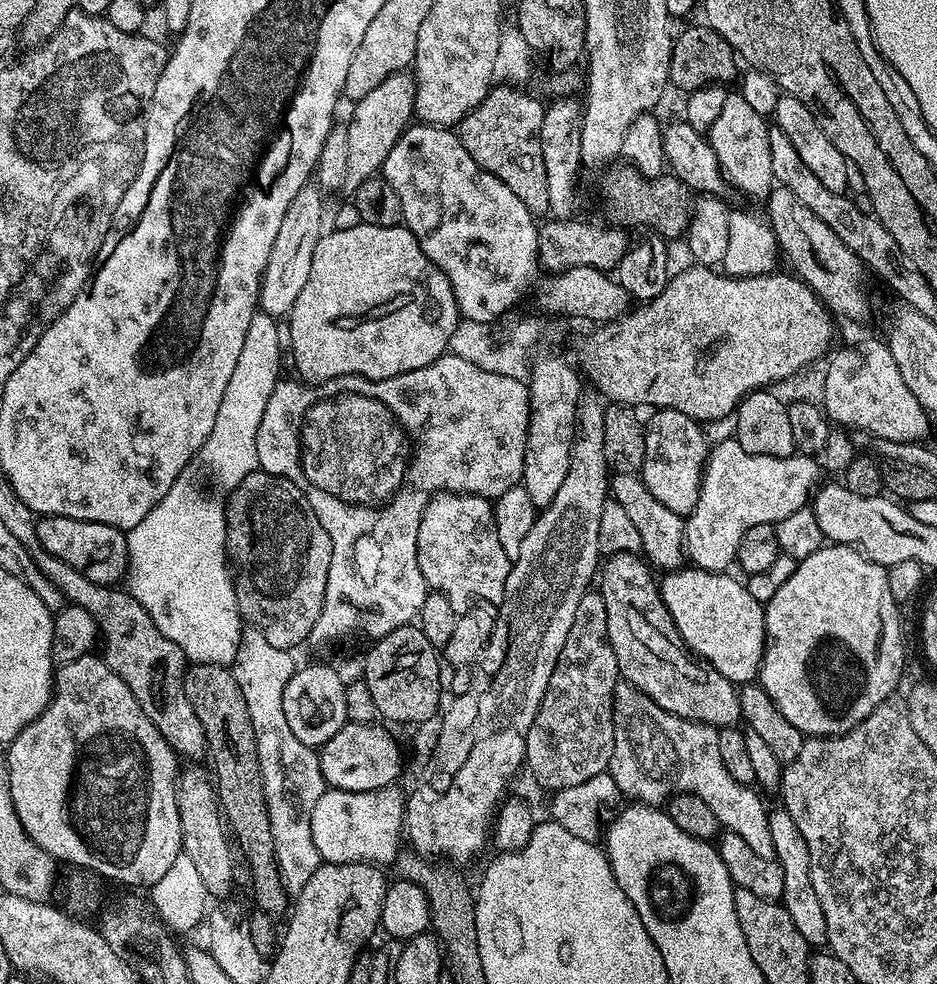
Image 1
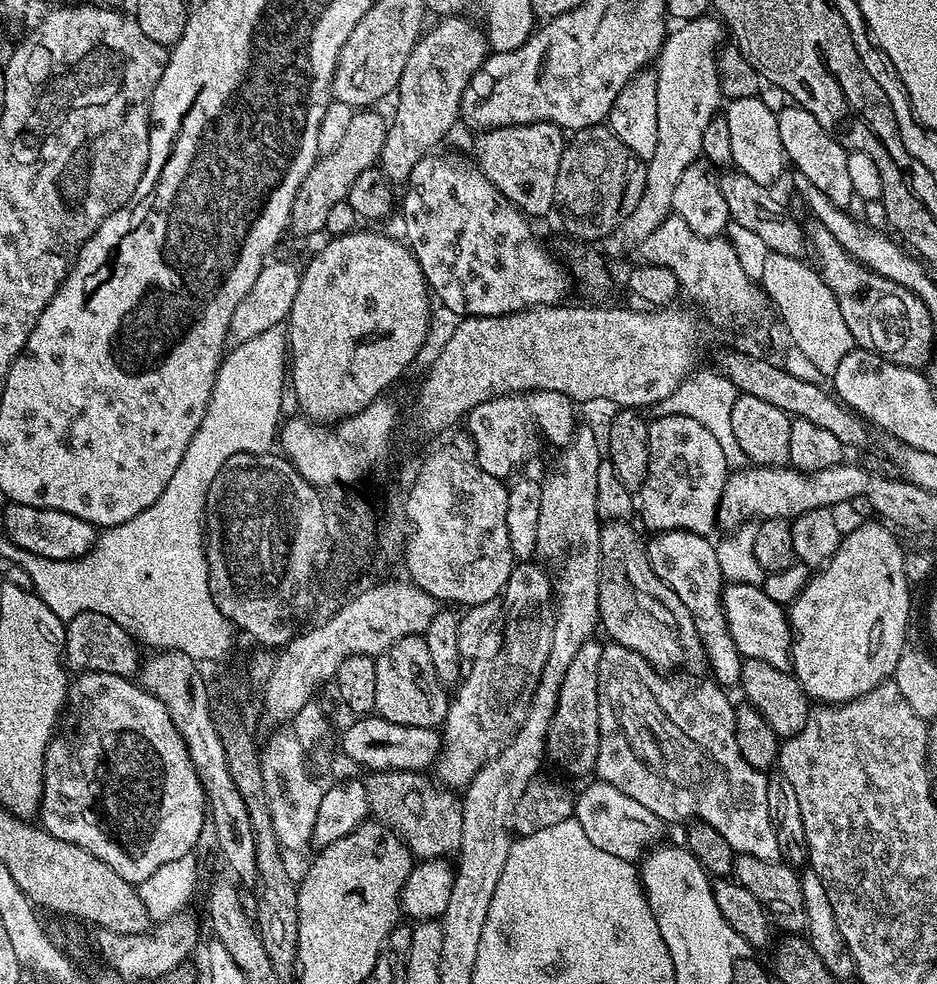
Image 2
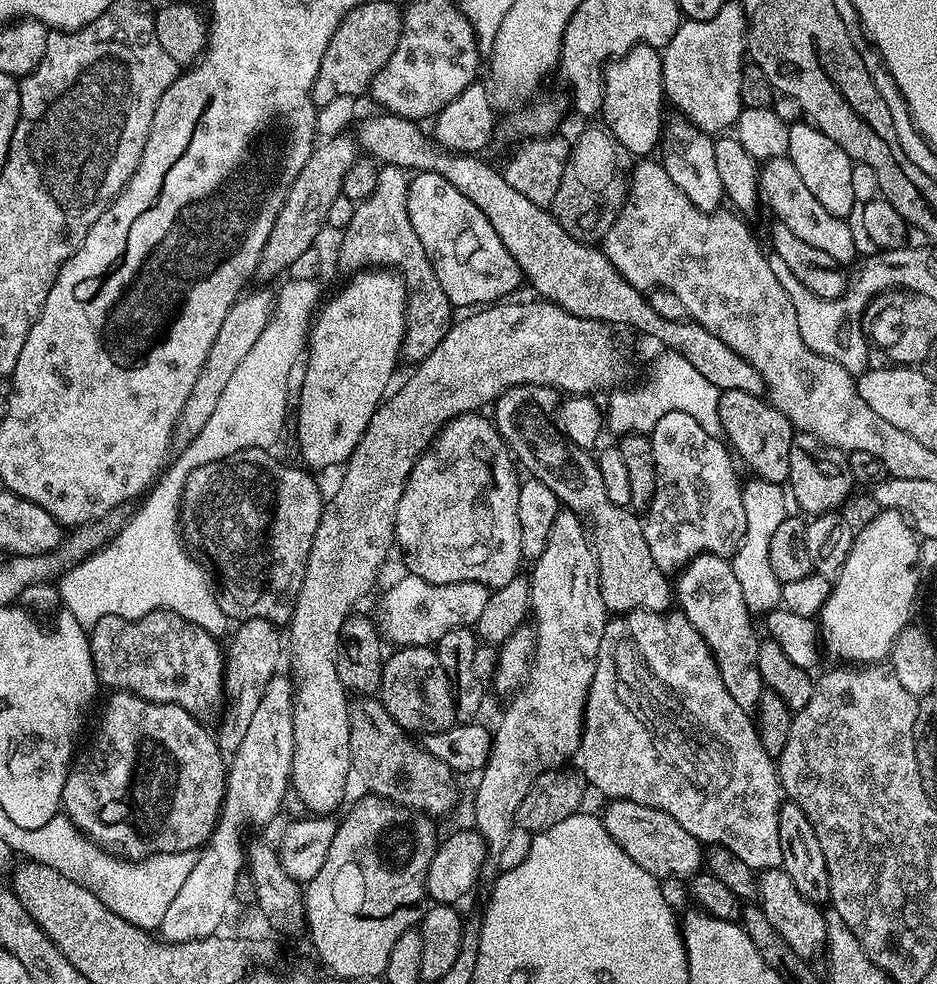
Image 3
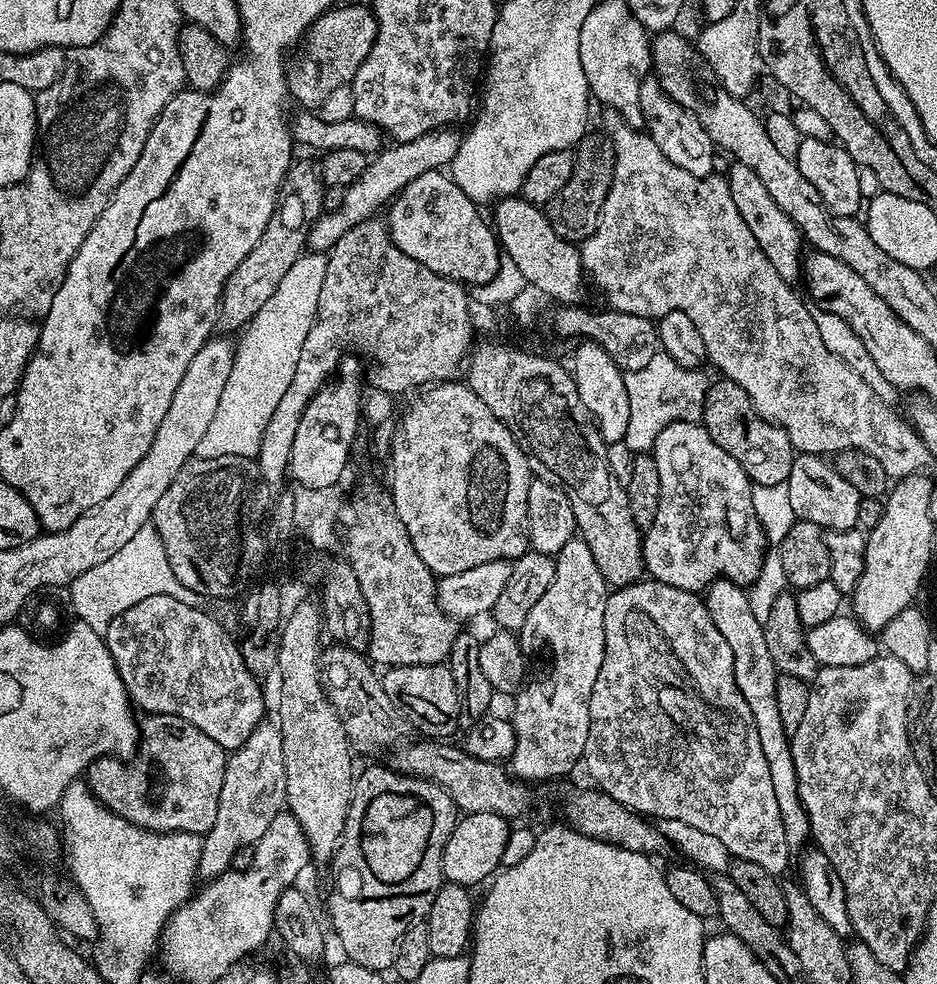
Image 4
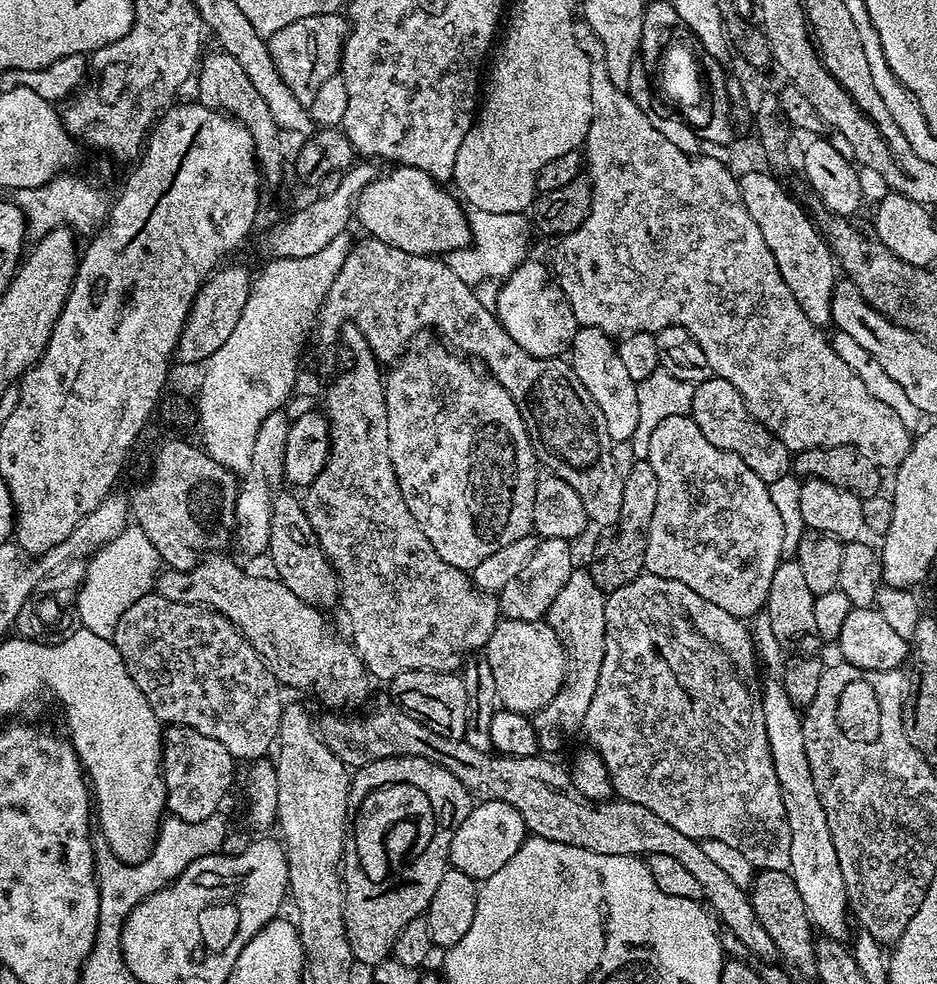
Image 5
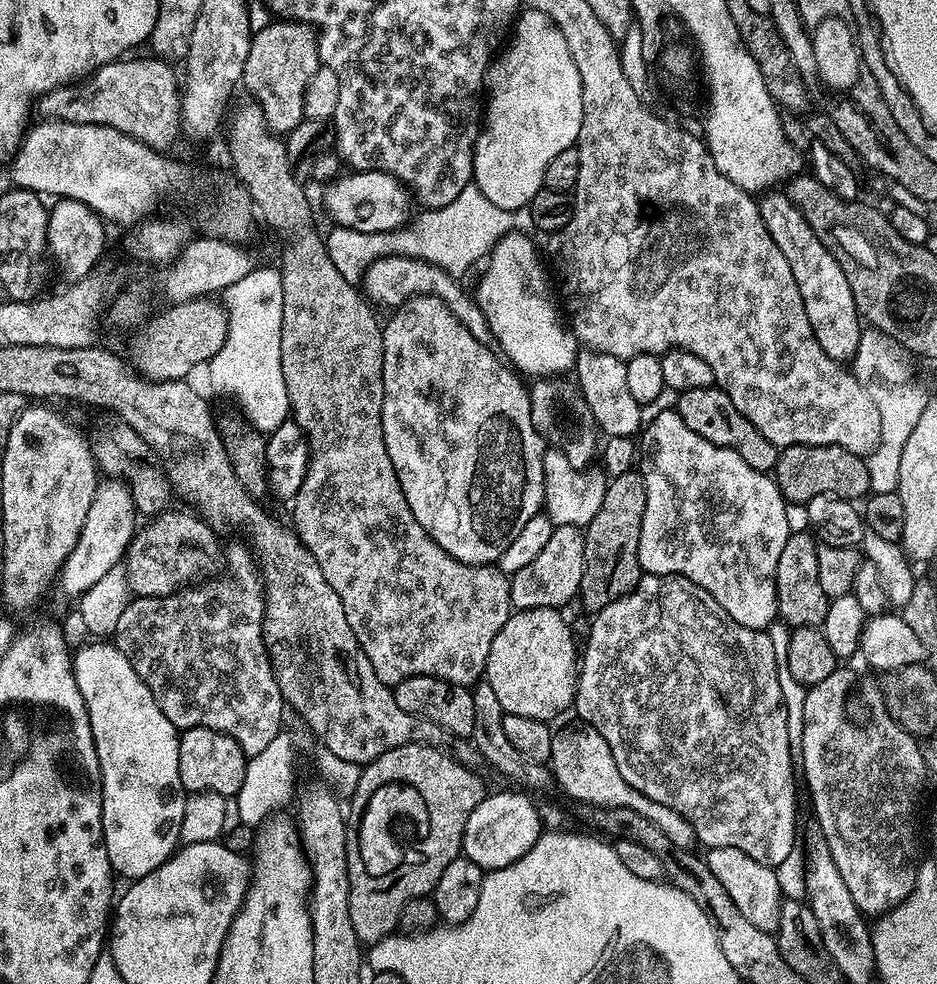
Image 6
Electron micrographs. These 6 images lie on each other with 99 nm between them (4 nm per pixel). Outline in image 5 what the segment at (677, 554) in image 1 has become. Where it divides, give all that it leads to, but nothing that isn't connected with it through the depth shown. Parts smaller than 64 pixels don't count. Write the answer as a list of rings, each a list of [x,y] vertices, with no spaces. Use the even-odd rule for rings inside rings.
[[[768,678],[763,681],[760,709],[764,715],[766,738],[770,742],[774,774],[778,774],[782,806],[786,810],[790,826],[788,871],[792,873],[794,886],[798,886],[798,894],[802,894],[802,902],[812,920],[813,929],[821,937],[829,940],[847,941],[850,936],[848,895],[842,882],[842,866],[838,866],[838,854],[834,854],[834,840],[830,838],[826,810],[822,810],[822,802],[814,786],[814,774],[810,774],[810,762],[806,762],[804,721],[796,705],[790,702],[783,683],[779,680]]]

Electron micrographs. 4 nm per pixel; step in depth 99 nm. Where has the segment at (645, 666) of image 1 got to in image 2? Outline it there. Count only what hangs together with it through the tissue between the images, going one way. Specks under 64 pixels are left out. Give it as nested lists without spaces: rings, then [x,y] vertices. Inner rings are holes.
[[[608,522],[600,530],[600,624],[613,644],[628,647],[649,661],[653,668],[704,668],[704,647],[698,638],[690,610],[654,574],[645,541],[628,522]]]

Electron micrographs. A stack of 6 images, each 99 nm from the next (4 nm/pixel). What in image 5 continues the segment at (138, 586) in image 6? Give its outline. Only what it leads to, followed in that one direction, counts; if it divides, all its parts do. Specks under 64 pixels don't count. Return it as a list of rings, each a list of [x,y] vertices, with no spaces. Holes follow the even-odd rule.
[[[220,550],[205,555],[191,572],[161,571],[154,585],[155,591],[174,602],[202,604],[206,608],[221,612],[245,636],[250,646],[254,646],[277,684],[301,684],[314,692],[322,703],[332,707],[329,708],[332,710],[350,710],[354,704],[362,703],[368,694],[370,683],[368,669],[351,643],[347,639],[336,637],[328,629],[328,624],[324,621],[325,613],[313,604],[302,602],[302,598],[298,598],[298,594],[294,594],[294,590],[287,588],[279,578],[267,580],[264,576],[251,576],[250,573],[243,572],[230,557],[224,555],[228,554]]]

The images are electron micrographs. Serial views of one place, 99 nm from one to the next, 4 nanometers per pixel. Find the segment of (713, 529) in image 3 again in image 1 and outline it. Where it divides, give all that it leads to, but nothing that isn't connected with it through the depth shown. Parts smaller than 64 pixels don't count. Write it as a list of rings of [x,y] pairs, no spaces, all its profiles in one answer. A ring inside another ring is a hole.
[[[658,408],[651,415],[647,417],[644,429],[644,485],[654,498],[658,498],[658,502],[662,502],[662,506],[666,506],[666,510],[674,510],[681,518],[687,517],[700,497],[700,479],[708,462],[710,444],[705,437],[705,429],[678,410]]]

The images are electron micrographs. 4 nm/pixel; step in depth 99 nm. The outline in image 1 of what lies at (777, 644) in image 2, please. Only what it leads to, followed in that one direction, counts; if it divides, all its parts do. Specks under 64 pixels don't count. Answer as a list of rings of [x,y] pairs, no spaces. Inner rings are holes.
[[[684,566],[679,570],[669,571],[667,575],[665,575],[668,577],[666,577],[664,581],[661,579],[658,587],[660,589],[660,597],[662,598],[662,602],[666,606],[666,610],[670,614],[670,618],[674,622],[676,633],[678,633],[680,636],[684,647],[687,648],[689,652],[699,657],[699,659],[703,661],[707,667],[718,670],[718,674],[725,676],[726,679],[728,679],[732,684],[743,686],[746,684],[751,684],[757,679],[760,671],[760,663],[764,657],[764,605],[757,602],[757,600],[754,598],[754,594],[750,594],[747,583],[740,581],[739,584],[734,577],[728,575],[729,573],[727,571],[706,572],[704,569],[695,566]]]

